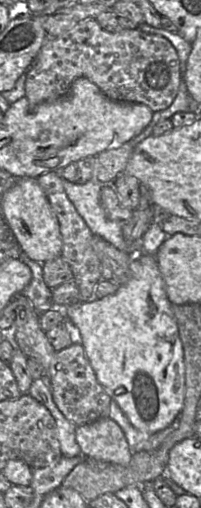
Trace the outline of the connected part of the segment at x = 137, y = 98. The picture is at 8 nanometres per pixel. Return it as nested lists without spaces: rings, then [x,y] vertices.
[[[95,19],[82,20],[57,37],[47,34],[36,58],[25,71],[29,113],[35,112],[38,104],[65,96],[78,77],[88,78],[112,100],[145,104],[158,112],[173,103],[182,80],[177,51],[168,39],[139,29],[108,32]]]

